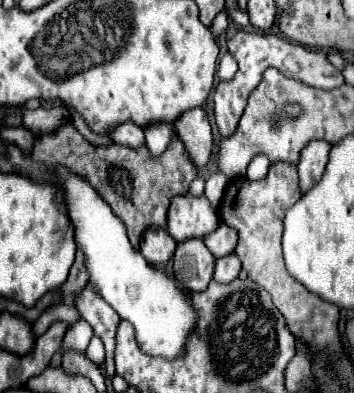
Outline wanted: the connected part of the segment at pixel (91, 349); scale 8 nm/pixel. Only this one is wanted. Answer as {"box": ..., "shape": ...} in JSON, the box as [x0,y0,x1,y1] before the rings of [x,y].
{"box":[86,336,104,364],"shape":[[[94,336],[90,340],[90,346],[86,348],[86,354],[90,354],[90,360],[94,360],[96,364],[100,364],[104,360],[104,344],[98,336]]]}

